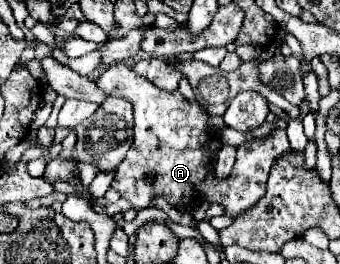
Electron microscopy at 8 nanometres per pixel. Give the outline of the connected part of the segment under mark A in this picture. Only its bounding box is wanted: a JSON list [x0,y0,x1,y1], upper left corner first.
[97,63,291,215]

